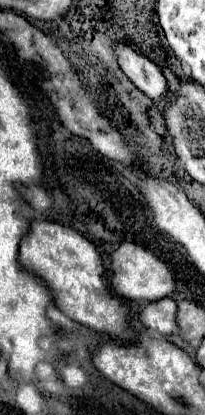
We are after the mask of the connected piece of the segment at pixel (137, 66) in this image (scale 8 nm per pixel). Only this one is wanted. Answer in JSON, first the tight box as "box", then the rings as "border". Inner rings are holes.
{"box":[116,44,168,102],"border":[[[124,44],[116,46],[116,54],[118,54],[118,64],[122,72],[136,84],[136,88],[140,88],[154,102],[166,98],[168,82],[162,70],[154,62],[150,62],[146,56],[134,52]]]}

